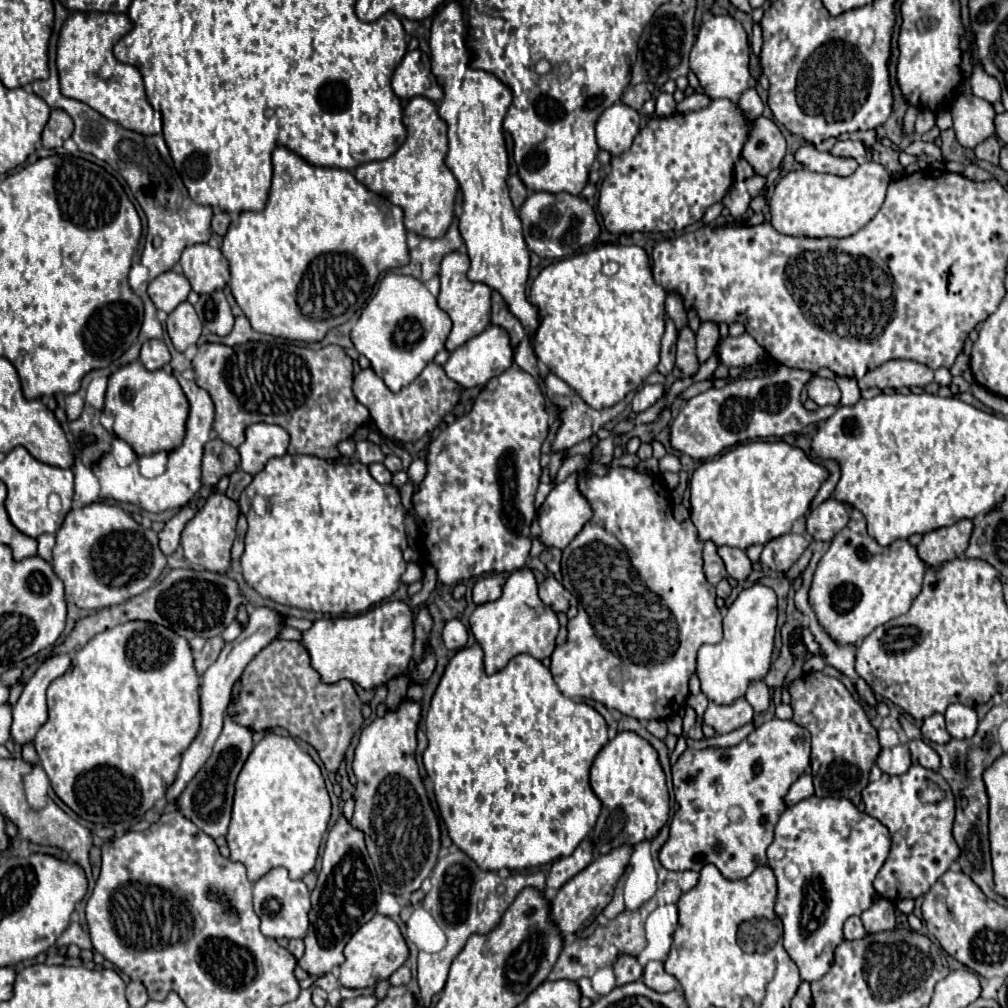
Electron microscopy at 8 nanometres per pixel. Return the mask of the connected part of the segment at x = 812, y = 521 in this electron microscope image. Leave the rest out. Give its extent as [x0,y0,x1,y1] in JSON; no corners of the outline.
[806,497,848,541]

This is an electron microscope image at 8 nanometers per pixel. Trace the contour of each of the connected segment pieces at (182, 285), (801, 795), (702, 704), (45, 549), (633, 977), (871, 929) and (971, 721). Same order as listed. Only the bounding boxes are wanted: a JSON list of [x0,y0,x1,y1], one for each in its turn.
[[148,269,190,313],[786,773,814,807],[688,693,708,717],[38,533,54,561],[612,955,644,985],[862,899,896,933],[944,703,978,739]]

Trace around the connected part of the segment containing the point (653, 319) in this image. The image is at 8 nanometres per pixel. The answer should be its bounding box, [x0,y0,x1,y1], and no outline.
[530,243,666,409]

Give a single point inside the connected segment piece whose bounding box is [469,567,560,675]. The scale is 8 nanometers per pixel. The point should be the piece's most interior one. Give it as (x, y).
(518, 622)

